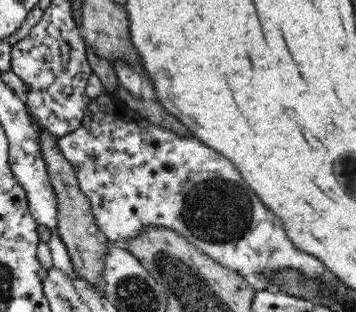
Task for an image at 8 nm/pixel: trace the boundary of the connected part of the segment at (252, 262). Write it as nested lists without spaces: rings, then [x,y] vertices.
[[[104,89],[95,99],[90,100],[88,113],[83,119],[81,126],[68,135],[60,136],[57,145],[59,145],[60,153],[64,154],[64,157],[73,165],[80,190],[88,198],[95,222],[109,242],[131,242],[139,238],[140,235],[143,235],[148,229],[169,229],[173,230],[174,233],[181,234],[187,242],[201,249],[201,252],[205,253],[207,257],[213,258],[213,261],[217,262],[218,265],[223,266],[231,273],[238,274],[239,277],[245,279],[246,284],[251,285],[255,290],[266,290],[267,286],[269,286],[268,282],[271,282],[273,272],[283,270],[283,268],[297,270],[312,280],[320,280],[323,285],[329,282],[330,278],[326,276],[329,272],[325,264],[320,262],[317,258],[311,257],[310,254],[301,252],[301,250],[293,245],[293,242],[284,231],[282,222],[279,221],[269,208],[262,205],[262,201],[257,197],[257,194],[249,188],[249,185],[246,184],[245,179],[243,179],[233,162],[225,158],[221,153],[215,151],[215,149],[205,146],[202,141],[196,137],[180,136],[166,128],[154,125],[139,115],[137,111],[123,104],[115,94],[111,94]]]

